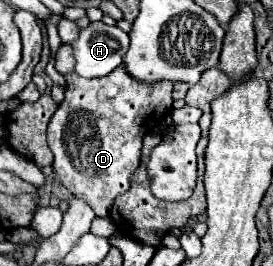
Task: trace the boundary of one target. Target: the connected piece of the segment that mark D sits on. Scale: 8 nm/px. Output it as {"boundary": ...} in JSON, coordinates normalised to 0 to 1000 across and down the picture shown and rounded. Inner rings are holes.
{"boundary":[[[231,165],[209,195],[201,256],[245,301],[238,376],[179,459],[172,534],[201,579],[194,632],[223,692],[253,722],[304,737],[355,812],[392,812],[421,744],[473,707],[473,669],[509,624],[524,511],[568,489],[582,444],[626,414],[634,316],[612,301],[516,316],[443,248],[385,293],[319,301],[275,278],[267,248],[260,173]]]}

